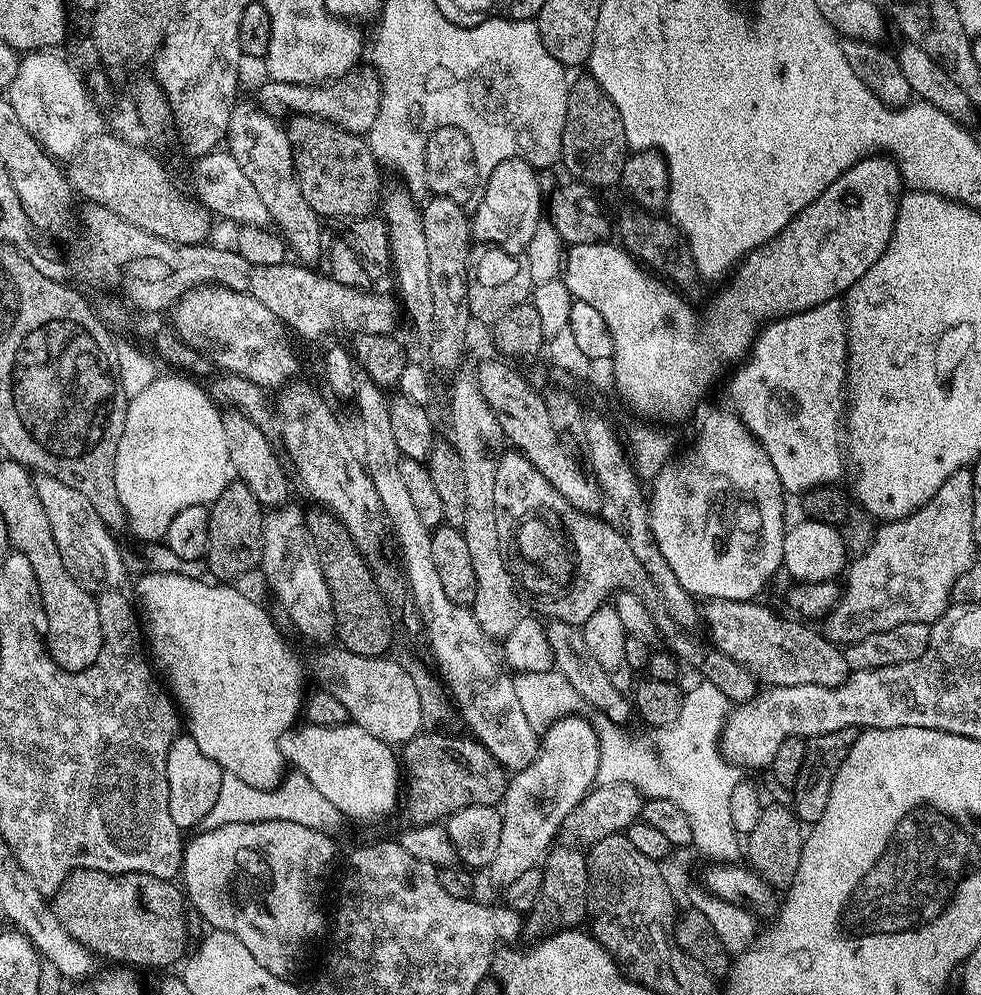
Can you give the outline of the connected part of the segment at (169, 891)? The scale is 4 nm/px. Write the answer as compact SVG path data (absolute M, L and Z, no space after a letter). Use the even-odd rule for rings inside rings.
M80 868L70 873L50 903L61 926L93 954L120 952L120 948L124 948L124 952L132 952L132 948L152 948L152 936L156 936L156 968L166 968L187 953L188 944L186 900L183 891L174 885L156 877L150 880L145 872L116 875ZM148 892L152 901L140 905Z

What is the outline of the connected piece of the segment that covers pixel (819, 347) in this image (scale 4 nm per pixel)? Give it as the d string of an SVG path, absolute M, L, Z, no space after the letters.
M819 304L817 308L765 323L750 355L735 372L732 380L735 411L766 450L785 493L805 494L813 488L835 485L835 480L846 472L842 455L846 317L841 305Z

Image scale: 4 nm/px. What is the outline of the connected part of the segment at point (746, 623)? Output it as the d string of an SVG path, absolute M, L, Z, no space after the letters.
M719 598L713 599L713 604L708 608L708 624L712 627L712 640L716 643L717 648L715 648L721 655L728 656L730 659L734 661L734 663L739 664L741 668L744 669L745 672L748 673L749 676L755 678L757 681L763 682L768 686L776 686L781 683L780 680L780 667L783 666L784 663L788 660L788 668L792 673L789 674L788 680L786 680L787 687L793 688L794 686L810 686L813 684L814 686L826 686L827 688L839 688L841 684L844 683L846 679L846 660L842 655L841 649L840 652L835 648L832 644L827 644L826 641L823 640L825 637L821 635L819 631L811 632L811 627L805 626L803 623L797 622L795 619L792 620L783 620L780 616L775 616L774 613L771 612L768 608L763 608L762 605L756 604L760 602L753 602L752 600L722 600Z

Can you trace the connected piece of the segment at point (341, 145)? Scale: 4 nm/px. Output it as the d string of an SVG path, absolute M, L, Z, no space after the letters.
M312 122L300 144L298 140L294 163L306 202L323 217L363 218L377 211L382 196L380 172L376 169L378 160L363 135L327 122Z

